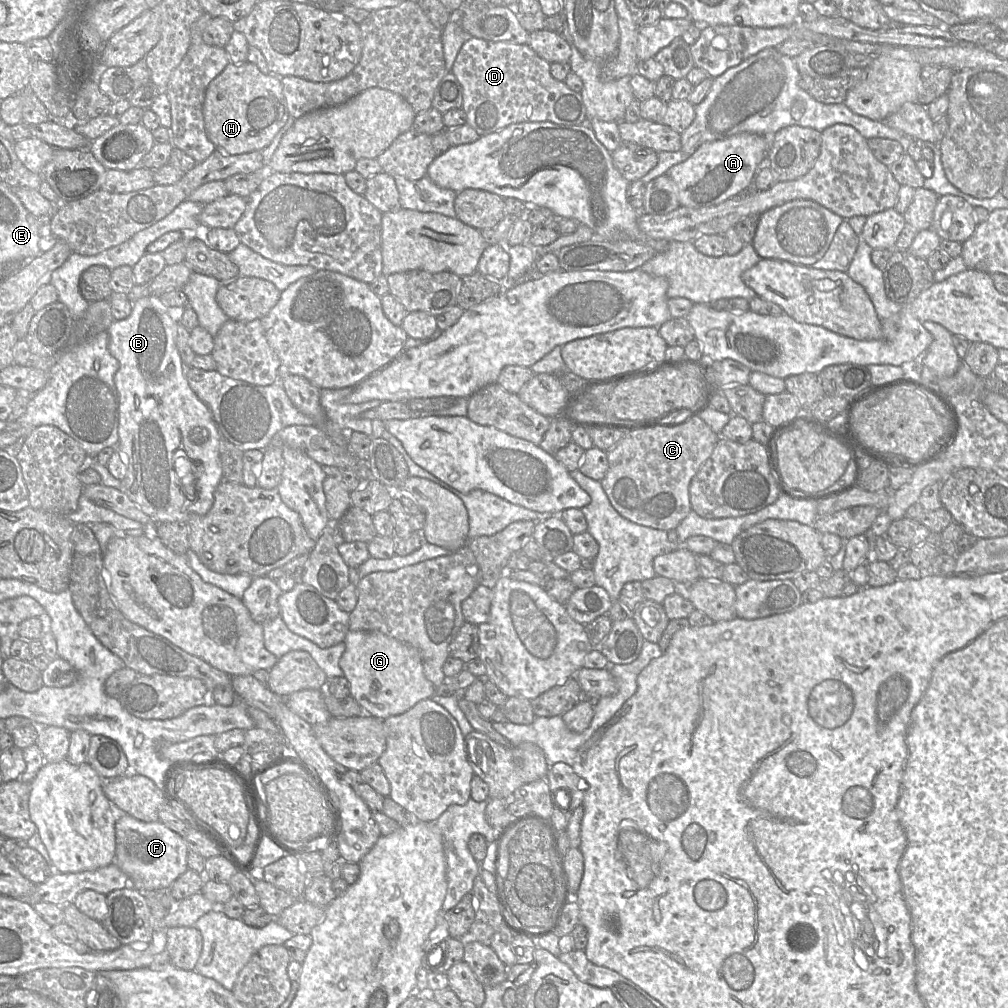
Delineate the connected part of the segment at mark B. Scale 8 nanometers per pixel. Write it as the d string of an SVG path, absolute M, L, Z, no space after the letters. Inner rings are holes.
M146 296L133 302L133 310L130 316L119 321L114 320L108 329L110 354L119 362L119 368L114 375L114 383L119 397L119 422L118 422L118 444L115 449L122 453L126 461L127 473L121 480L121 488L129 499L156 524L165 522L187 522L189 514L205 515L211 509L214 502L214 492L223 481L223 472L219 454L220 433L214 422L209 408L203 403L190 388L186 376L185 367L176 347L177 322L168 313L168 308L161 302L158 296ZM179 454L189 459L193 465L194 487L196 491L195 499L190 501L184 494L186 486L177 477L174 470L174 460Z

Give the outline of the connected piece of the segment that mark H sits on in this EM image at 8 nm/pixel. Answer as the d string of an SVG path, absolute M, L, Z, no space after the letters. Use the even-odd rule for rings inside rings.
M230 62L209 83L206 89L203 117L207 137L216 149L228 155L262 151L272 142L289 118L287 104L282 92L282 81L278 76L262 73L253 63L233 64Z

